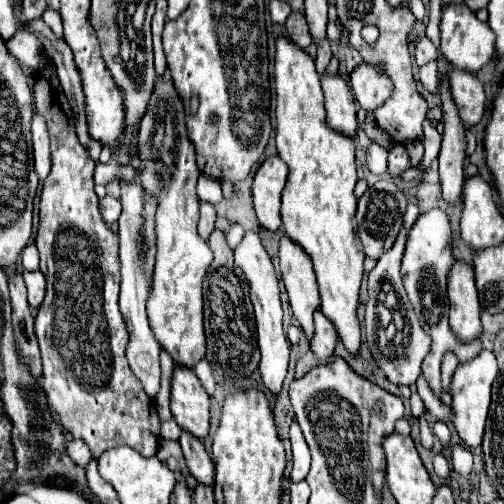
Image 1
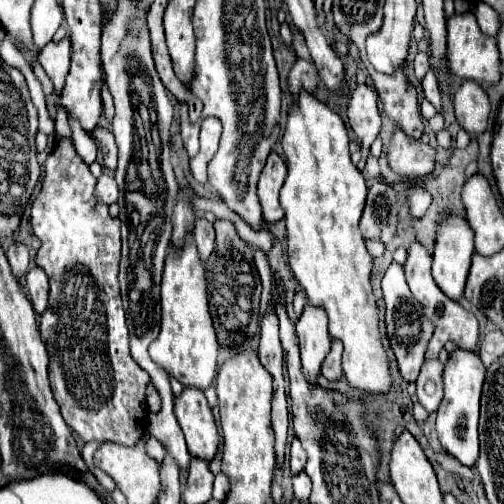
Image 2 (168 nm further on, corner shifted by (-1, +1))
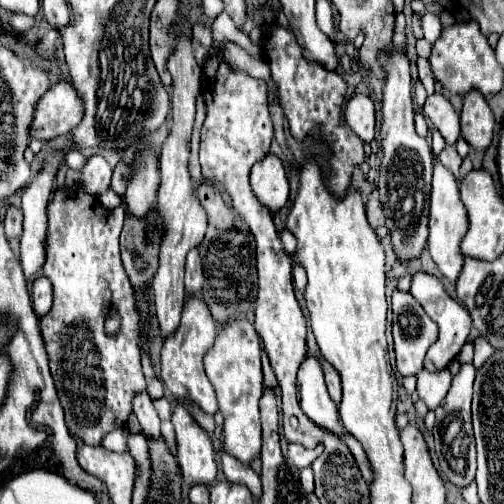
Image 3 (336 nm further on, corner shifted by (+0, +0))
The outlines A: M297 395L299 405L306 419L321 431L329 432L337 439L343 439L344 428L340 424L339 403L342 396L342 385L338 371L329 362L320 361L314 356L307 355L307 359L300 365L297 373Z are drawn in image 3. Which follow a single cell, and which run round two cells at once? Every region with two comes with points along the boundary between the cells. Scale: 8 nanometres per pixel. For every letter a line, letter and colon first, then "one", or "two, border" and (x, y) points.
A: two, border (321, 361), (323, 382), (327, 394), (338, 405)

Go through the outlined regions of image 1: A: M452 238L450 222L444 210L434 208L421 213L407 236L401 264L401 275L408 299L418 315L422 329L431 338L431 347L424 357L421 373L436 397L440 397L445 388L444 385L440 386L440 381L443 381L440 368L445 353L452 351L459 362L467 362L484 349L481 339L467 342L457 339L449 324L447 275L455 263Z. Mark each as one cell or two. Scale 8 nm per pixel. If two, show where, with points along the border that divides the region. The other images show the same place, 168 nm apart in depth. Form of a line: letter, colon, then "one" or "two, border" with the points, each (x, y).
A: one

